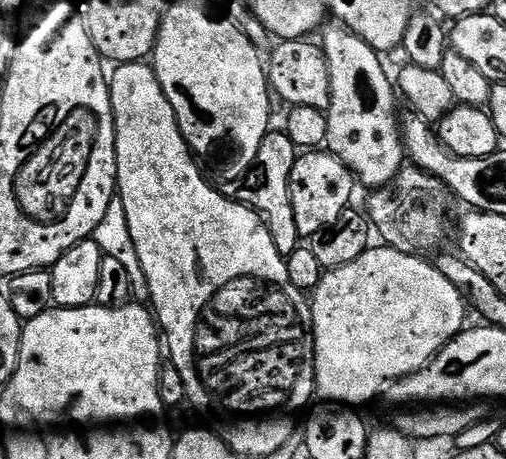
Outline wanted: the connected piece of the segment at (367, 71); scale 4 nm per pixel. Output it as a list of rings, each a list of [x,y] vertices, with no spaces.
[[[338,22],[328,23],[321,32],[321,47],[327,56],[328,71],[331,75],[331,104],[326,110],[327,140],[326,149],[336,155],[353,173],[354,179],[368,188],[386,186],[402,166],[406,165],[404,135],[401,133],[401,118],[397,116],[399,98],[392,80],[388,76],[381,60],[382,55],[361,37],[355,36],[344,25]]]

